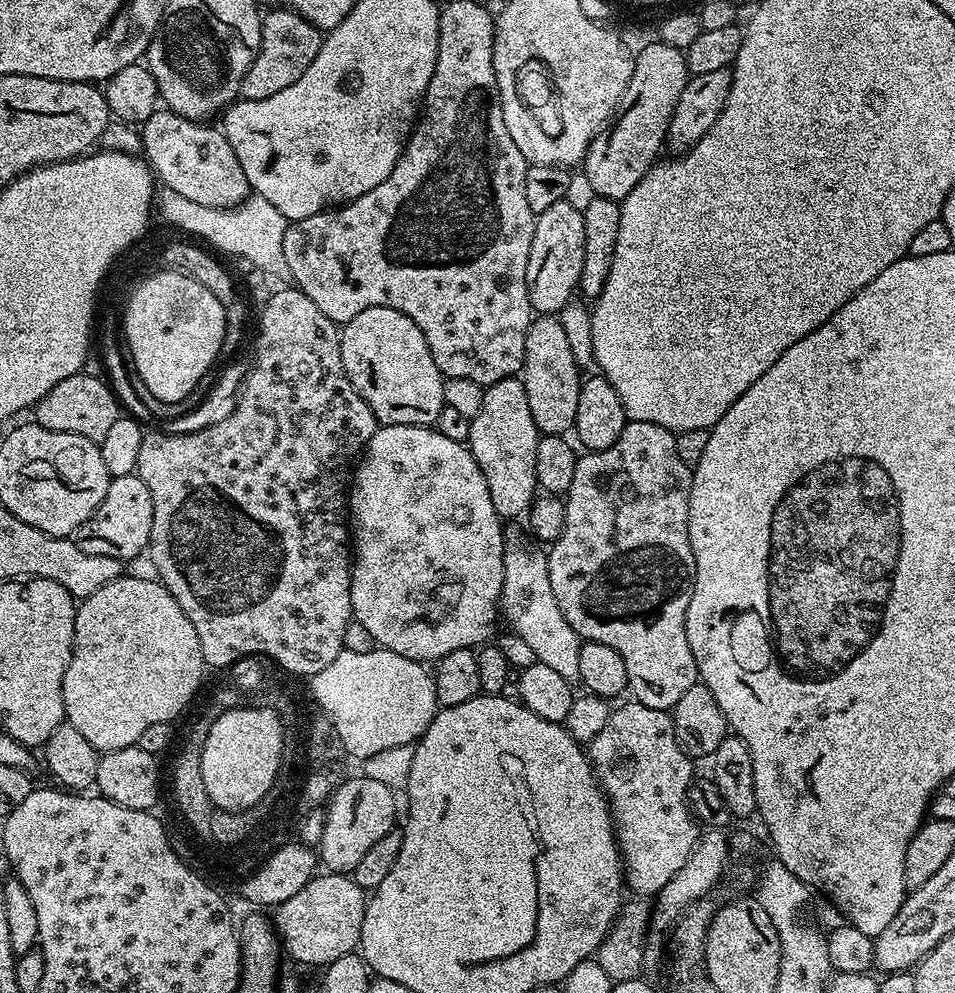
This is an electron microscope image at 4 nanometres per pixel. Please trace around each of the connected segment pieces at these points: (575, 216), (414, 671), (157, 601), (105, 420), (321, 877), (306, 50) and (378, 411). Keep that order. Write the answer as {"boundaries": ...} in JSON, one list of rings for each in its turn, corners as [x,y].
{"boundaries":[[[[565,198],[554,202],[536,217],[534,242],[530,246],[530,262],[526,262],[526,282],[536,314],[559,314],[573,299],[580,287],[582,258],[584,257],[584,214]]],[[[377,646],[370,654],[354,654],[342,651],[326,670],[311,677],[312,696],[318,708],[331,720],[334,730],[342,740],[345,753],[350,757],[357,756],[360,762],[379,754],[390,747],[415,745],[420,735],[430,726],[436,717],[436,682],[423,663],[410,658],[402,658],[402,654],[394,654],[390,650]]],[[[121,574],[116,580],[106,582],[106,586],[94,590],[94,594],[83,597],[76,609],[72,657],[66,666],[66,674],[62,678],[64,718],[67,724],[74,726],[74,730],[78,730],[78,734],[82,734],[82,738],[86,738],[86,742],[90,742],[90,746],[94,746],[97,752],[101,754],[139,745],[143,741],[140,739],[148,731],[156,730],[158,722],[167,722],[167,720],[172,719],[173,715],[177,714],[177,709],[182,709],[184,702],[197,696],[202,688],[200,683],[204,680],[206,665],[202,654],[202,646],[198,642],[198,630],[194,630],[194,622],[190,622],[190,618],[186,618],[182,606],[178,606],[178,602],[170,594],[168,587],[161,584],[159,579],[151,579],[147,580],[144,576]]],[[[81,374],[58,382],[54,390],[50,390],[35,404],[35,423],[46,430],[82,434],[82,438],[90,438],[97,442],[106,438],[110,426],[114,426],[116,419],[122,415],[122,408],[118,403],[117,393],[103,379],[101,380],[96,376]]],[[[322,872],[294,894],[277,905],[272,921],[281,945],[298,962],[327,967],[338,958],[351,955],[360,945],[365,918],[367,891],[345,873]]],[[[272,8],[263,17],[260,26],[260,49],[240,83],[240,96],[246,100],[270,98],[278,90],[286,90],[290,82],[298,82],[306,74],[306,66],[318,58],[318,50],[324,45],[321,29],[299,16],[290,8]]],[[[371,308],[362,310],[349,324],[343,325],[340,334],[340,353],[342,366],[354,386],[354,390],[364,399],[366,406],[381,425],[421,426],[435,425],[438,414],[444,409],[445,377],[440,375],[438,366],[426,346],[426,338],[406,314],[389,308]]]]}

